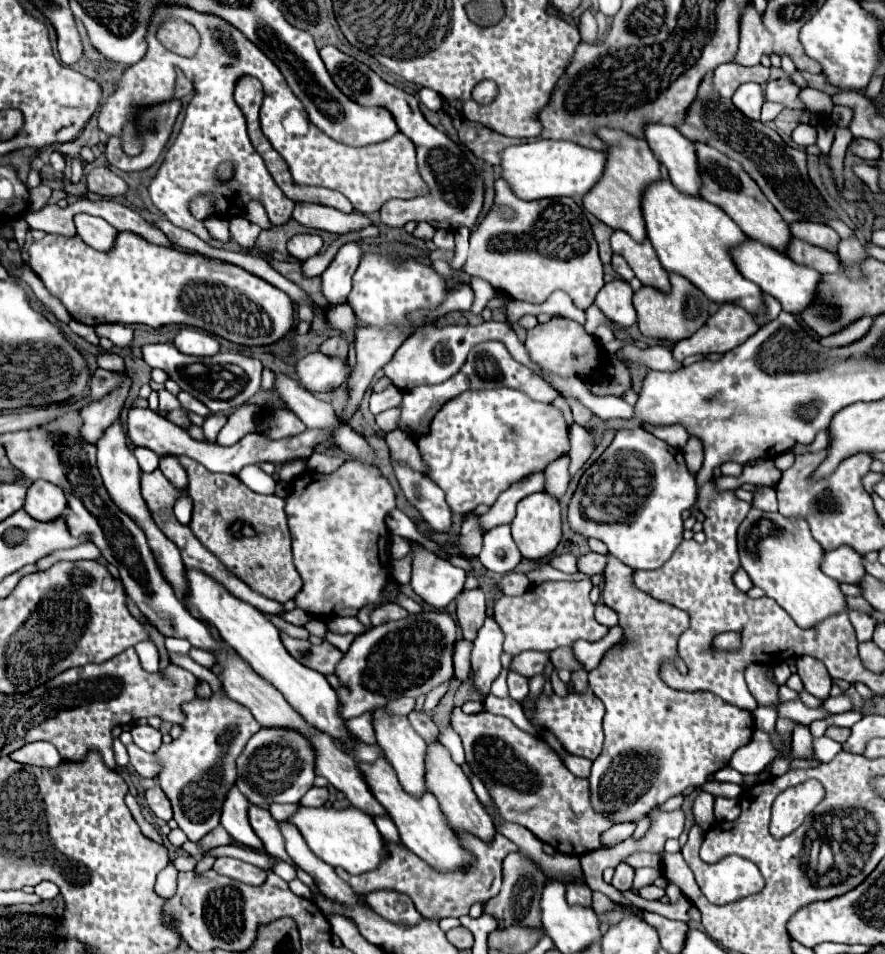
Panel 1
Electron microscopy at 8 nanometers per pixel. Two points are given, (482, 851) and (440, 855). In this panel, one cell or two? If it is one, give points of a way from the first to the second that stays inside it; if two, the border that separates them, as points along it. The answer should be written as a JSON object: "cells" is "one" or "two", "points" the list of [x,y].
{"cells":"two","points":[[413,852],[413,855],[420,857],[432,868],[443,873],[455,869],[466,869],[469,863],[472,862],[473,856],[459,845],[453,829]]}

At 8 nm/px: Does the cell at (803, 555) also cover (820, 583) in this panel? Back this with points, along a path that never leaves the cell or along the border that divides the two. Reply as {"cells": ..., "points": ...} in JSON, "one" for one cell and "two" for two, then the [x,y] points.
{"cells":"one","points":[[807,572]]}

